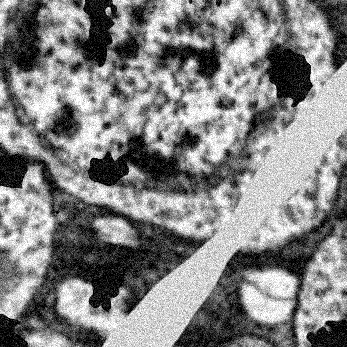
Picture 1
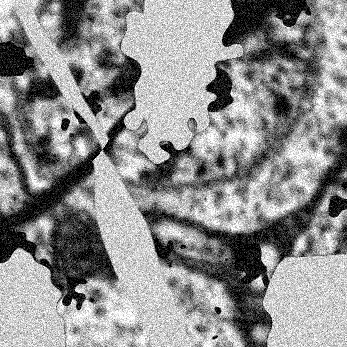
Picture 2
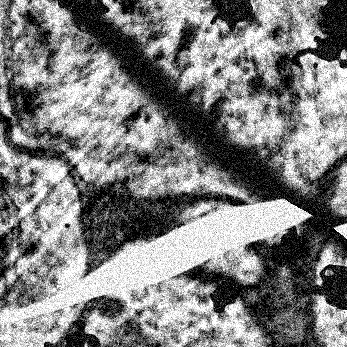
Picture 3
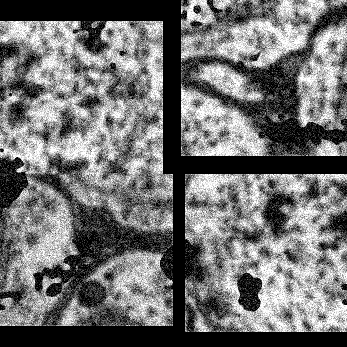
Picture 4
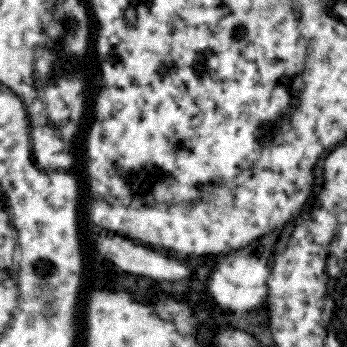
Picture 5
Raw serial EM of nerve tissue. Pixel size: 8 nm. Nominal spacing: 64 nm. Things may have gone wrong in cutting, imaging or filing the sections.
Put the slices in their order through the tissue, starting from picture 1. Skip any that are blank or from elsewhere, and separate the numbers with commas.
1, 5, 2, 3, 4

